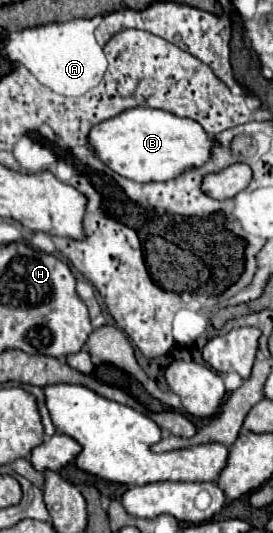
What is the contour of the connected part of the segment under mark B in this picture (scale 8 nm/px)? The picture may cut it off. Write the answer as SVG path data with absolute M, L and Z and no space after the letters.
M129 108L115 118L103 120L89 130L87 142L105 166L135 182L171 180L191 166L205 164L213 144L217 144L195 120L153 108Z

